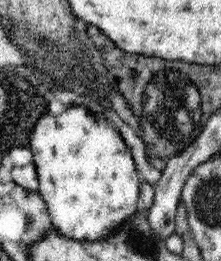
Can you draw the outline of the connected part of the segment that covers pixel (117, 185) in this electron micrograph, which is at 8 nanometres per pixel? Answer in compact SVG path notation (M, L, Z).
M72 104L63 115L49 112L43 114L35 125L35 131L31 133L29 143L32 152L30 158L34 160L38 173L38 192L45 200L54 228L61 235L75 241L101 241L105 237L111 237L123 221L137 213L141 179L131 150L124 143L119 131L113 131L113 127L105 121L101 123L89 108Z

